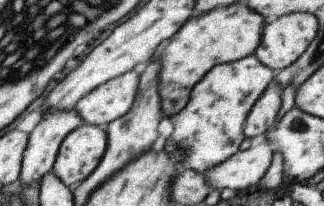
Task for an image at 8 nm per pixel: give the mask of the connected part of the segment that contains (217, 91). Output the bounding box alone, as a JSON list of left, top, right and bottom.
[169,54,272,174]

